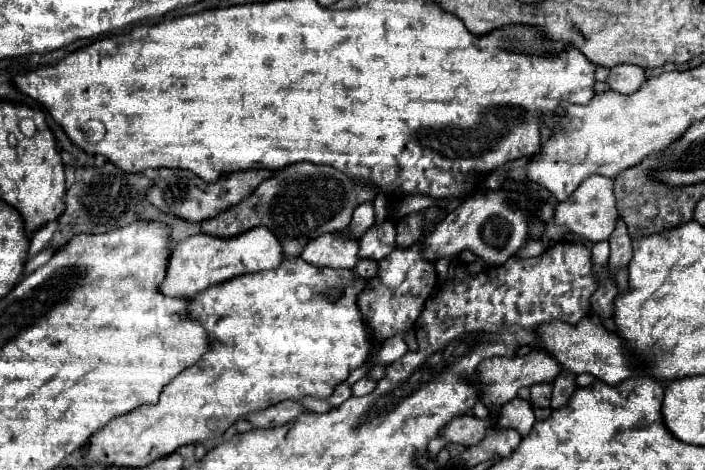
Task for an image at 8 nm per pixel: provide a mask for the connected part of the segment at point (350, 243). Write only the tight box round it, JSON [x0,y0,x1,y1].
[300,233,358,269]

